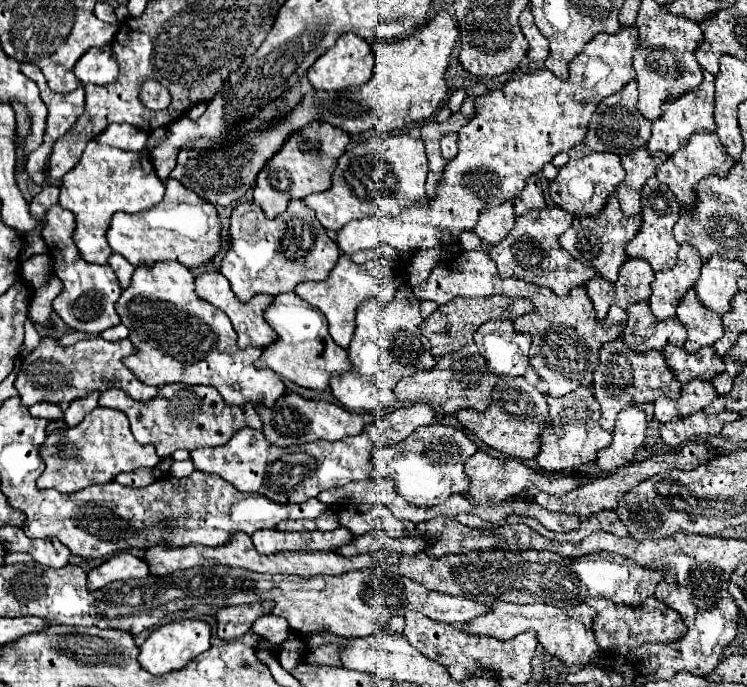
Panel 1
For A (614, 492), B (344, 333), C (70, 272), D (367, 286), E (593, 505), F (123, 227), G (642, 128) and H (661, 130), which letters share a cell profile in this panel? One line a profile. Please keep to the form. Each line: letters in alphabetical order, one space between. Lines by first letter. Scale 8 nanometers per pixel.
A E
B D
C
F
G
H

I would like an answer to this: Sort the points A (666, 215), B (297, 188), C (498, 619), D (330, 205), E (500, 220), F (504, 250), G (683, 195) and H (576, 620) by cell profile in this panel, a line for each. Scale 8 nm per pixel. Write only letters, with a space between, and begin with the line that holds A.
A
B
C H
D
E
F
G

